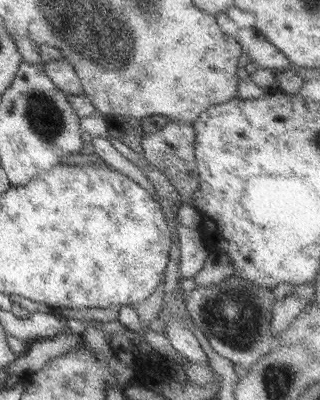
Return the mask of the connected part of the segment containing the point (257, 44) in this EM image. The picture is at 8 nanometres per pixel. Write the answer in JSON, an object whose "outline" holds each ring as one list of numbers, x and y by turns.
{"outline":[[239,28,236,39,259,68,274,70,291,67,287,57,255,28]]}

